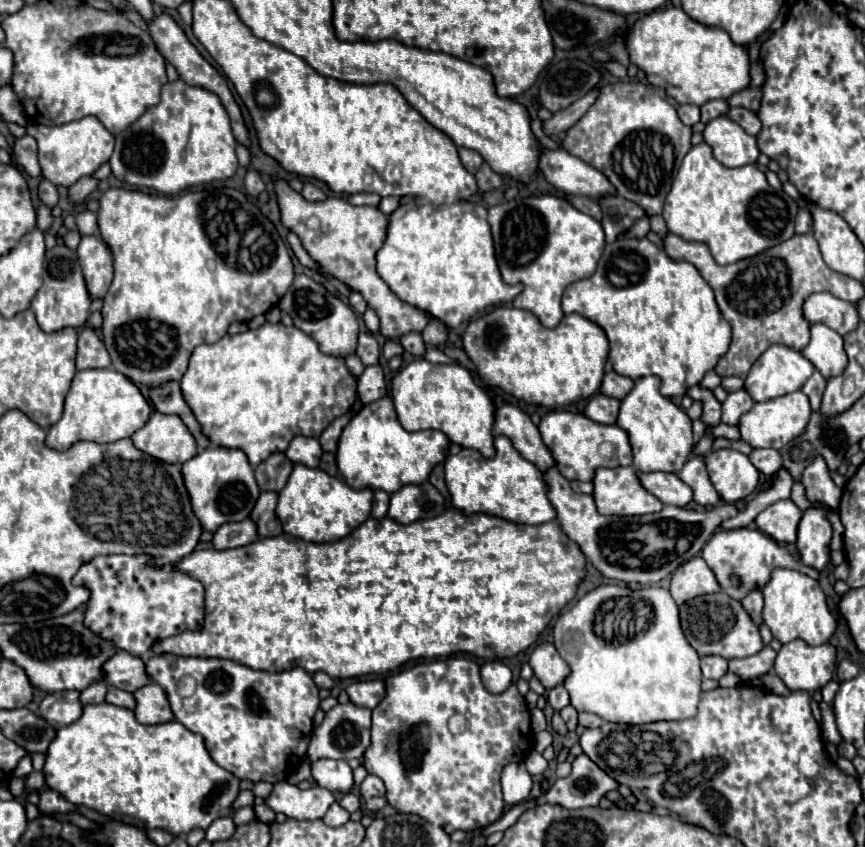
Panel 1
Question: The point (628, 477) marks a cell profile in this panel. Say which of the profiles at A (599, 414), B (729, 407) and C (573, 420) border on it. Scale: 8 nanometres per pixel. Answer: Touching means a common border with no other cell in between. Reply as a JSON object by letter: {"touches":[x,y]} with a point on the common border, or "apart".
{"A":"apart","B":"apart","C":{"touches":[609,467]}}

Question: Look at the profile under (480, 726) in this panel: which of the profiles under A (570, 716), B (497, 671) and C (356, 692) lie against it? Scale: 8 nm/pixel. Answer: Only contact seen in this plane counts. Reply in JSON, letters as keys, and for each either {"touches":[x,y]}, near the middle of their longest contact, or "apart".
{"A":"apart","B":{"touches":[485,687]},"C":{"touches":[385,693]}}

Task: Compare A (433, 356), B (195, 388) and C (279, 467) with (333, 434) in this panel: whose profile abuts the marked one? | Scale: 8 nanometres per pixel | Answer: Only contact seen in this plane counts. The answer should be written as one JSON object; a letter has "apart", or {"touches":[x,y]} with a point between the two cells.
{"A":"apart","B":{"touches":[332,421]},"C":"apart"}

